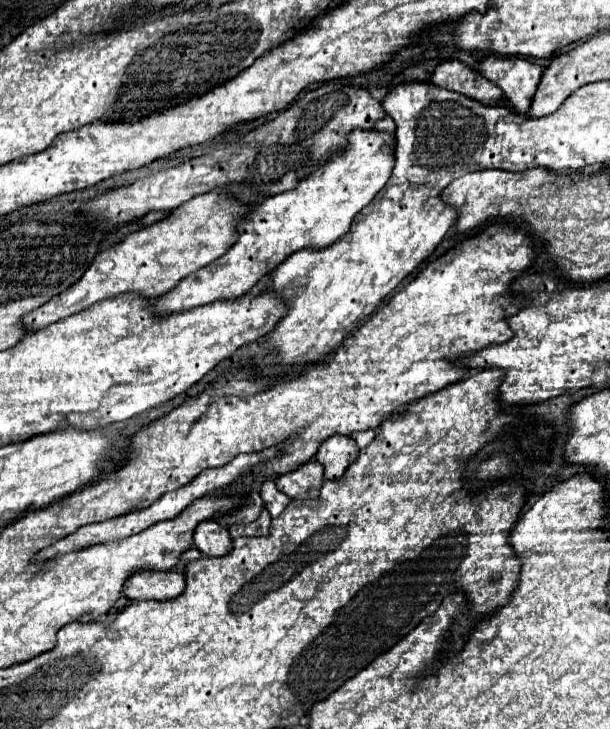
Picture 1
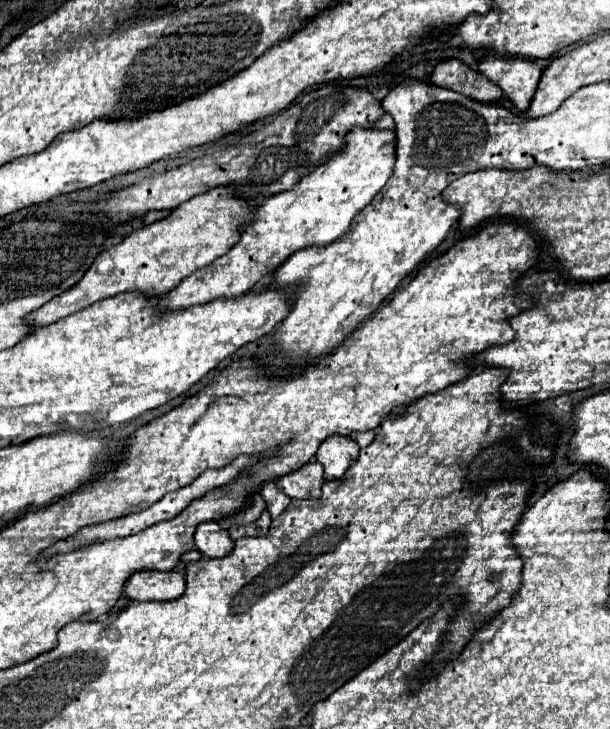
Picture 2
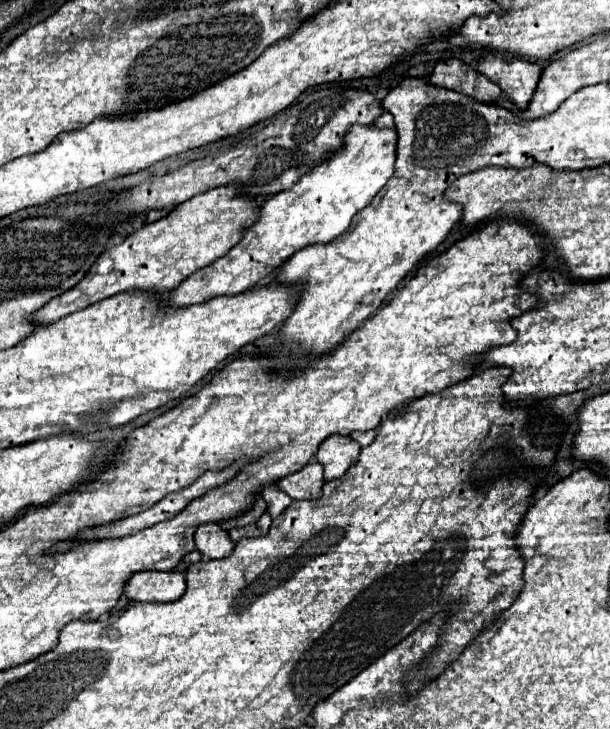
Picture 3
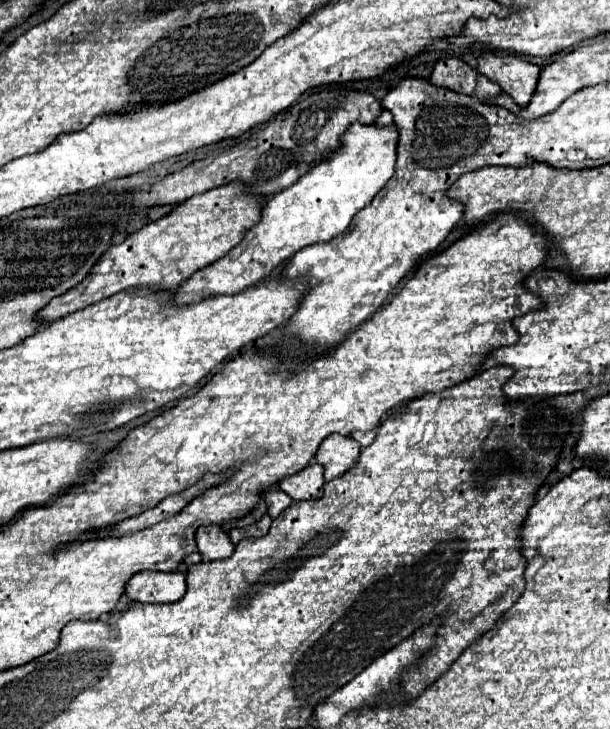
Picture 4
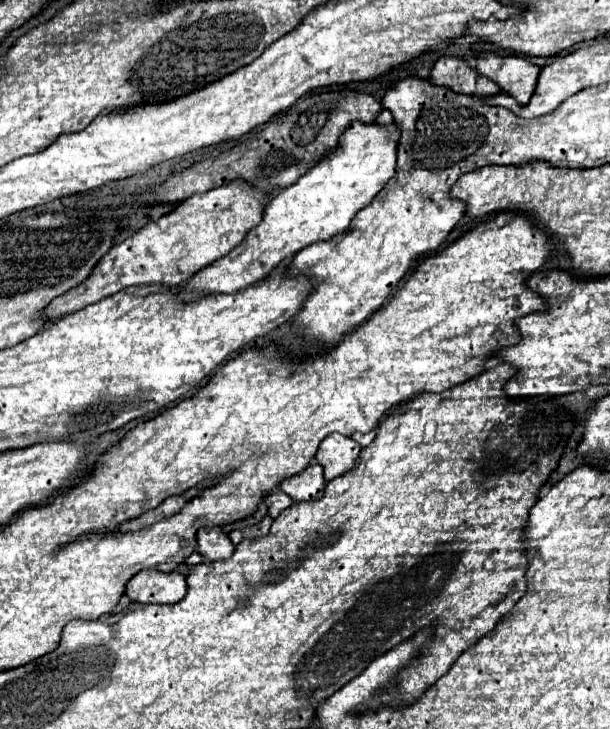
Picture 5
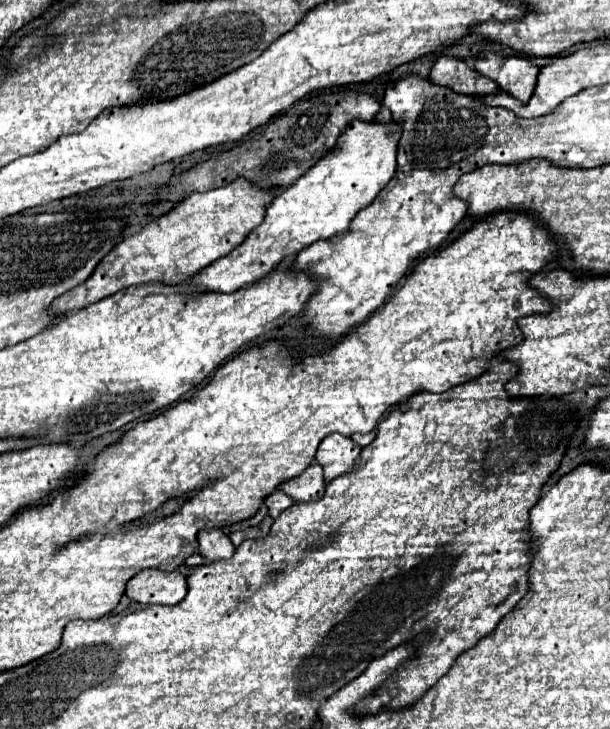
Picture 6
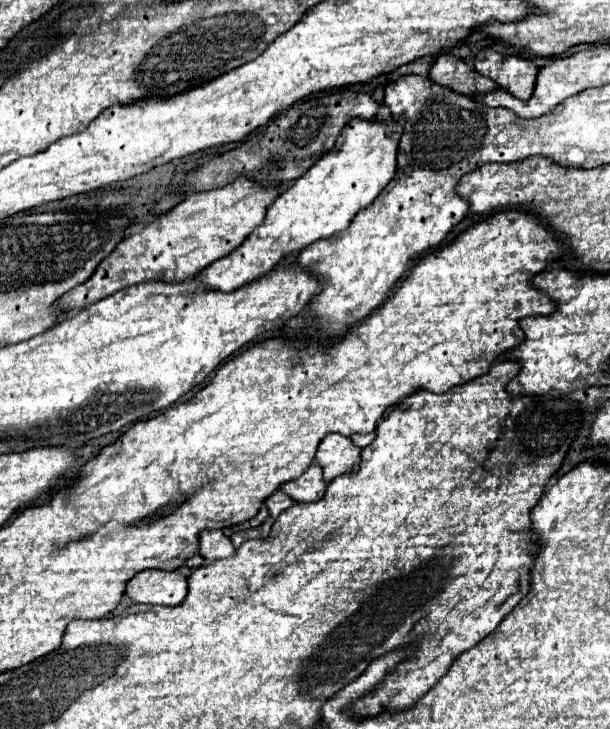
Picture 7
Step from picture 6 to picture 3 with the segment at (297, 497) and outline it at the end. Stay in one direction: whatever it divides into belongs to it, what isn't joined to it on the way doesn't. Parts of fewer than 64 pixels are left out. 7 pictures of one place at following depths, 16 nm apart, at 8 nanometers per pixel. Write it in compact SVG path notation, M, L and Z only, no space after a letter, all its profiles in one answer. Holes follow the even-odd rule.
M310 462L302 470L280 478L276 482L276 486L294 500L320 498L322 496L322 486L324 486L322 466L318 462Z

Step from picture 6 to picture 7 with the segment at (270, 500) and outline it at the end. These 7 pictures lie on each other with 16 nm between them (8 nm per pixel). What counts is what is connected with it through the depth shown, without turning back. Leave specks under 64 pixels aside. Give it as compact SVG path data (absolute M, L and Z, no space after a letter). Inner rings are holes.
M276 490L272 496L266 498L266 506L270 510L270 516L276 520L286 508L290 508L294 504L294 500L290 496L286 496L282 490Z

